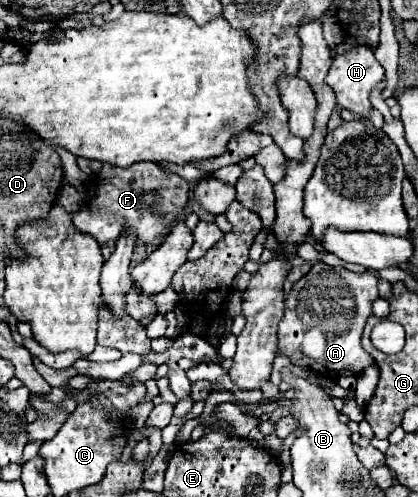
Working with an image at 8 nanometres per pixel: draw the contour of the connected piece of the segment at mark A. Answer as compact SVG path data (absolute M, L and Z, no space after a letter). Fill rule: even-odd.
M315 262L313 268L293 284L293 290L285 298L277 354L287 356L293 364L309 368L329 380L333 380L333 374L361 374L373 364L373 358L359 346L359 342L365 322L371 316L371 304L377 296L377 278L373 274L357 274L343 266Z

